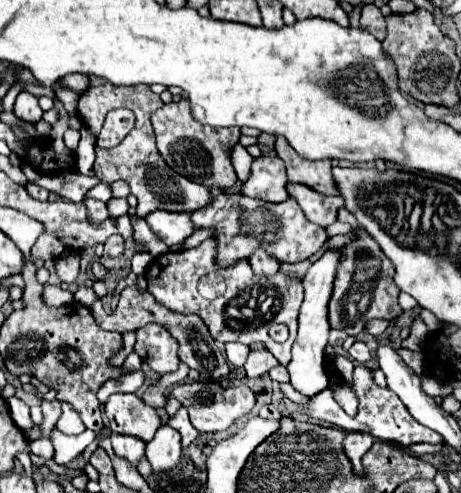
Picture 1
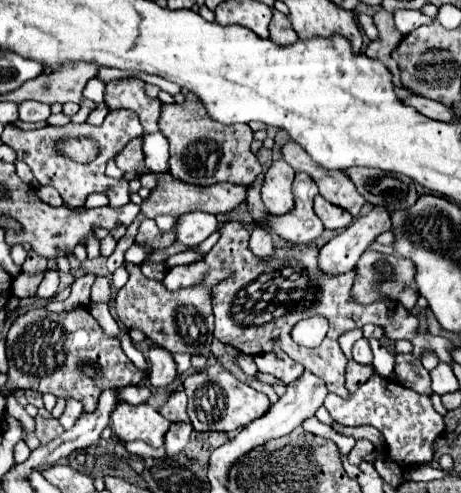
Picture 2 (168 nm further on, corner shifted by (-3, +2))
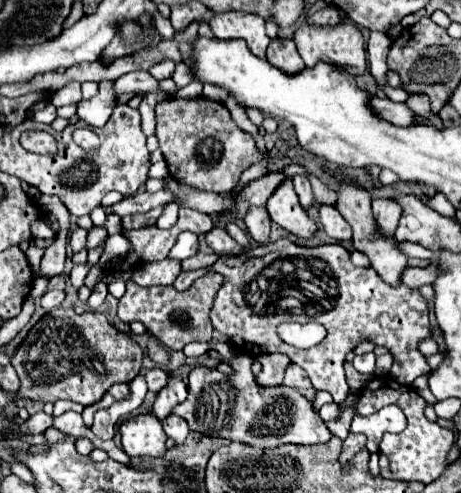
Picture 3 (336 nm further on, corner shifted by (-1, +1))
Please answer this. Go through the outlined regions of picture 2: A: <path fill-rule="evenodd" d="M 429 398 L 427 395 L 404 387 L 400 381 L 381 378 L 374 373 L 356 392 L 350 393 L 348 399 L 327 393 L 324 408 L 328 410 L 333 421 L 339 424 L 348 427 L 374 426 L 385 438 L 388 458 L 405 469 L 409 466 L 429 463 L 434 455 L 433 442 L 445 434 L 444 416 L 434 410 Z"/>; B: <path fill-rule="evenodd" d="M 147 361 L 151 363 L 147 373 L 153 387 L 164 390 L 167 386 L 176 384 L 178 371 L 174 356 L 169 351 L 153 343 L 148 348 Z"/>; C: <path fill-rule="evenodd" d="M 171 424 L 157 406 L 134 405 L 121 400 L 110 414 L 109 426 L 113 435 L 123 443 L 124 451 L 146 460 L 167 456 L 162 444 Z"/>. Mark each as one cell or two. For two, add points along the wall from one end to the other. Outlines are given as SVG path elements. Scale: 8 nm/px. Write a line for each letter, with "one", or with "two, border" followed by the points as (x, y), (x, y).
A: one
B: one
C: two, border (123, 444), (126, 441), (142, 439), (154, 447), (162, 445)

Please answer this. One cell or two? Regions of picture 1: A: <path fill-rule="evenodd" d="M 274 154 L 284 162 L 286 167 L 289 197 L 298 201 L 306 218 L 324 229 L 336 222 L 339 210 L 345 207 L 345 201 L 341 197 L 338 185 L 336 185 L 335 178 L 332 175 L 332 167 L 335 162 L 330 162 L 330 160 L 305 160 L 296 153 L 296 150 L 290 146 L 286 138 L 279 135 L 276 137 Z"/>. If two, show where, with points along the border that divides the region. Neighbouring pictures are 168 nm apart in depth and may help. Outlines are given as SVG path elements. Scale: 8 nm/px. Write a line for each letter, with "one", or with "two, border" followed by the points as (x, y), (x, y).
A: two, border (289, 183), (299, 182), (324, 195), (338, 195), (340, 197)

